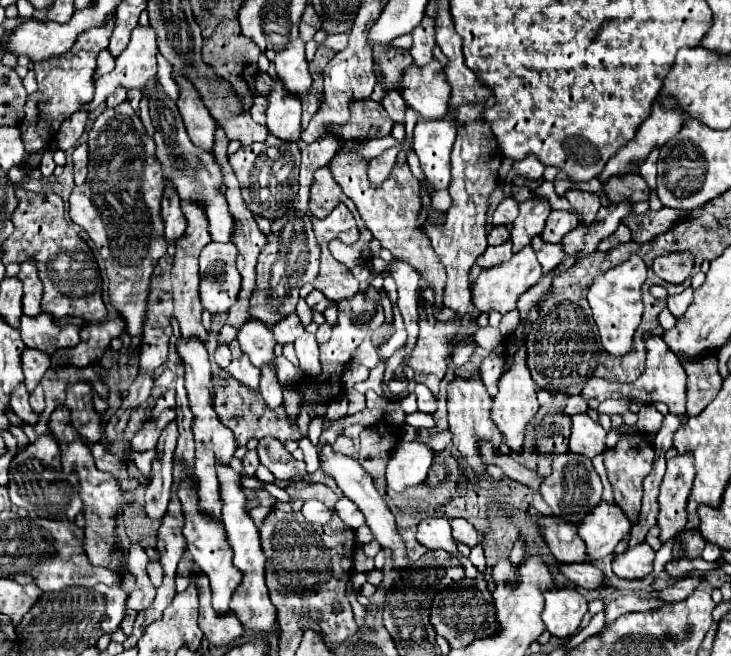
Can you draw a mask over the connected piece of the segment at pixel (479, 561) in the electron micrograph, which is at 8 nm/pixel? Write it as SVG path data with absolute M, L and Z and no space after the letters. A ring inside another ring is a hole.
M480 544L470 549L469 559L472 564L479 570L480 573L484 573L487 563L484 556L483 548Z

